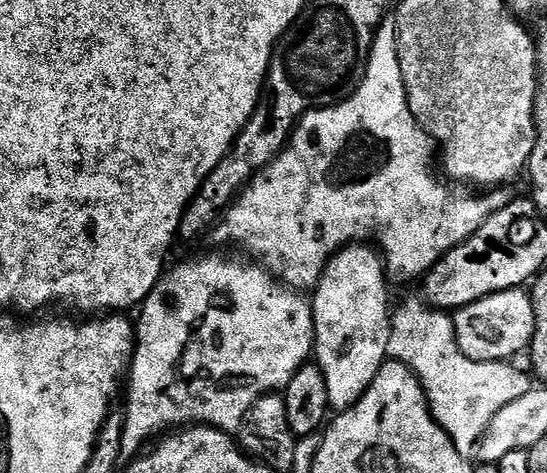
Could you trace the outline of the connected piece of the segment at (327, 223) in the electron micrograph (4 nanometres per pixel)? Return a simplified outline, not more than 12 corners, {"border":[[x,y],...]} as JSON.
{"border":[[395,27],[213,235],[296,292],[374,243],[426,275],[509,201],[431,171]]}

